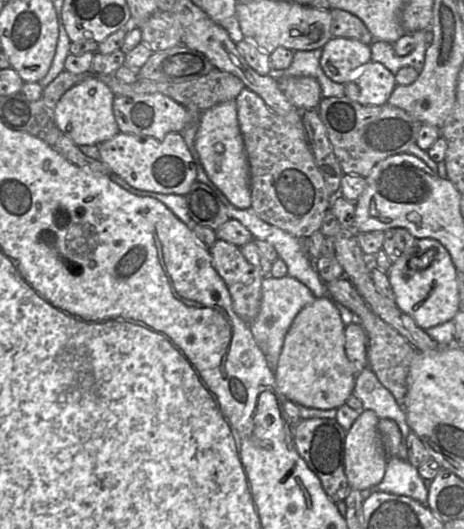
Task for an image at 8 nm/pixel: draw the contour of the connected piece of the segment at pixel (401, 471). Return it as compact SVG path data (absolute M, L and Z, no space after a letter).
M388 457L382 481L360 491L362 502L374 492L408 496L422 505L427 505L428 487L431 480L423 479L416 467L399 457Z

